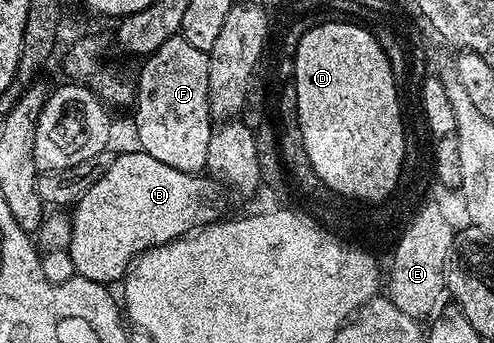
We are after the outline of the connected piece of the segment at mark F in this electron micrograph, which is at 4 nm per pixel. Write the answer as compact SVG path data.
M181 35L170 38L143 61L140 76L135 77L136 140L139 151L174 166L174 170L203 173L208 167L206 153L210 150L210 138L214 131L214 117L208 105L208 53L190 46Z

